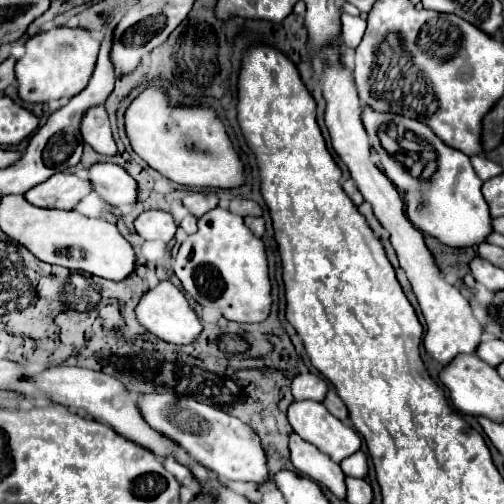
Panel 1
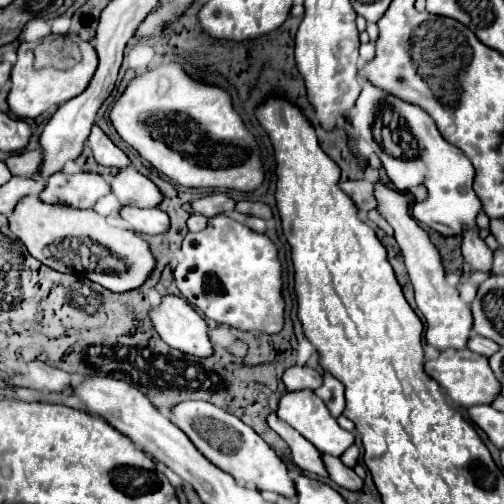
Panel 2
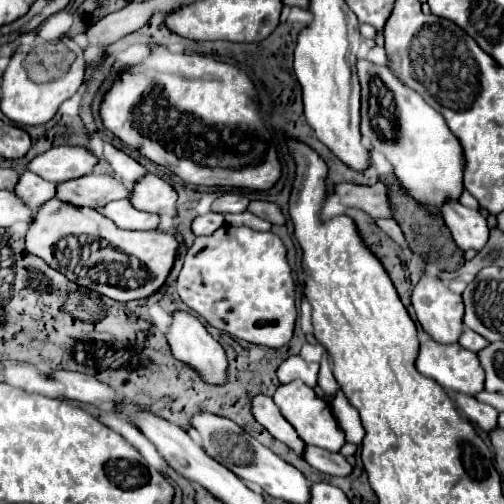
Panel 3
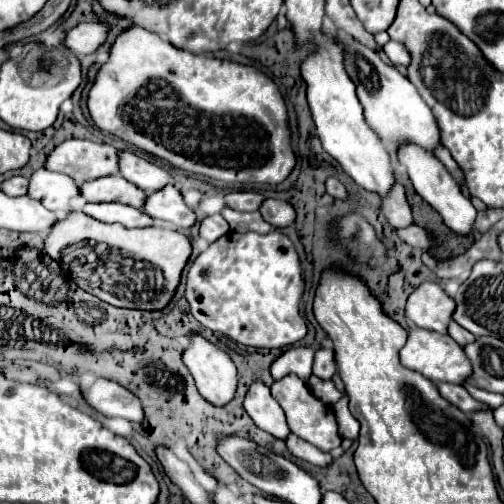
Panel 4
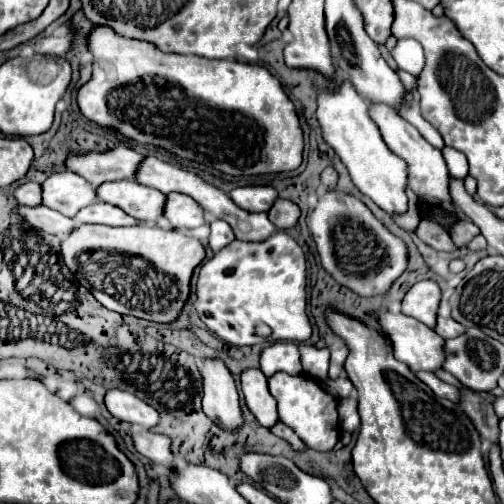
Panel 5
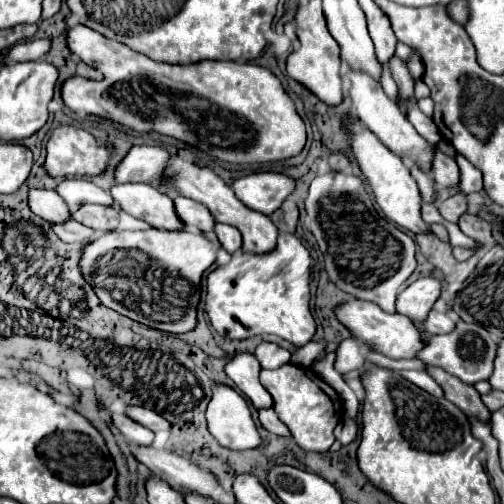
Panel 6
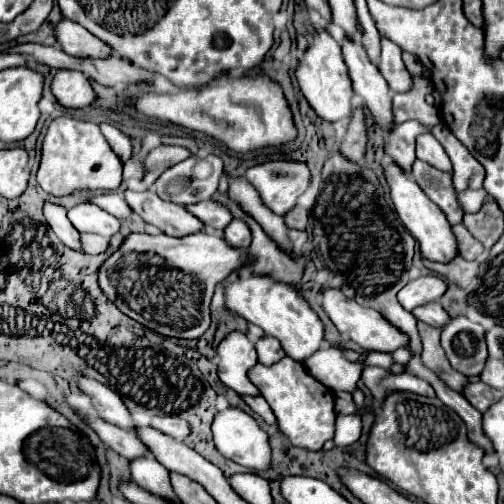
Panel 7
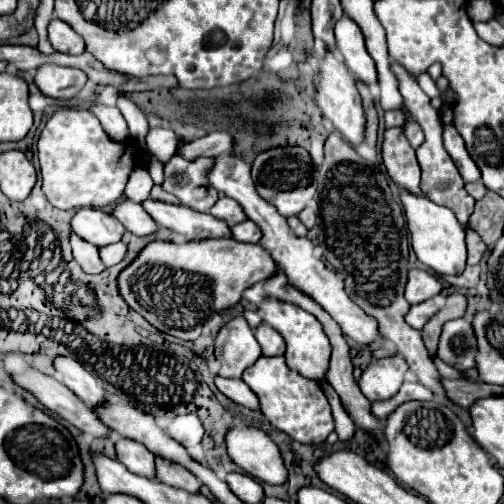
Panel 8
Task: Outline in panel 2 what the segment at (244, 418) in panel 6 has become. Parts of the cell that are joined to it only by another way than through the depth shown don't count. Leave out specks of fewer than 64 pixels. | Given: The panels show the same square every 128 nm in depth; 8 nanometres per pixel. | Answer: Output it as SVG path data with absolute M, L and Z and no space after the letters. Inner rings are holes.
M166 294L162 302L150 310L150 320L154 330L170 348L192 356L212 354L204 318L182 296Z

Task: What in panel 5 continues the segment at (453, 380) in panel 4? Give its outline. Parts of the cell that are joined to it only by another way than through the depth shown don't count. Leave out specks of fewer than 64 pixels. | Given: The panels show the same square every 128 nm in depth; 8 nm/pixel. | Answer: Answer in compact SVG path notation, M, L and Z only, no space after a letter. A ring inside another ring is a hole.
M378 312L376 316L380 328L392 340L396 360L404 362L412 372L436 372L442 368L446 340L436 330L404 314Z

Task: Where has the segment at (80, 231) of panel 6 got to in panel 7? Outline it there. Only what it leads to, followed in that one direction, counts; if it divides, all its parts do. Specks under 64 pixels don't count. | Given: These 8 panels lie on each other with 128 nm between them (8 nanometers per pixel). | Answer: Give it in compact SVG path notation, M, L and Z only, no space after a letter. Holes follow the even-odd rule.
M80 234L80 242L84 244L84 252L88 252L88 254L104 252L108 246L108 240L102 236L96 236L96 234Z

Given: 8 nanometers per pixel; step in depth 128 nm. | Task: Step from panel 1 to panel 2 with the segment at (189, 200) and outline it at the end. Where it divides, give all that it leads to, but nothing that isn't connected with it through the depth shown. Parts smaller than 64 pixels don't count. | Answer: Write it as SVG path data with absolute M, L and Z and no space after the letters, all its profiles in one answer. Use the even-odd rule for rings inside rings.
M216 192L216 194L210 194L210 196L204 196L200 200L194 200L192 202L192 210L196 214L204 214L204 216L216 216L220 212L230 212L234 210L234 200L228 198L226 194L222 192Z

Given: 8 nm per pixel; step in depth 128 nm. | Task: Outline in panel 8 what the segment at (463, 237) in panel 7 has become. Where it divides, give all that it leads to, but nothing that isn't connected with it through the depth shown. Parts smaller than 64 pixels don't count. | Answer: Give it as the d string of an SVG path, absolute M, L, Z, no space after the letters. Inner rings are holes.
M466 228L466 248L468 248L468 252L486 252L488 250L488 246L482 242L482 238L470 228Z

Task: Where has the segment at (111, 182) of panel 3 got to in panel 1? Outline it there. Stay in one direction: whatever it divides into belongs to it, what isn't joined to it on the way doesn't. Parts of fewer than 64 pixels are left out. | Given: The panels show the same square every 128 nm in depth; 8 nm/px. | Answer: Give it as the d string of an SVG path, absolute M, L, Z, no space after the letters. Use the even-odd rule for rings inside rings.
M56 172L50 176L44 184L38 184L36 188L30 188L24 198L30 204L36 204L38 208L64 208L70 210L74 204L92 192L92 186L88 180L82 180L74 174Z

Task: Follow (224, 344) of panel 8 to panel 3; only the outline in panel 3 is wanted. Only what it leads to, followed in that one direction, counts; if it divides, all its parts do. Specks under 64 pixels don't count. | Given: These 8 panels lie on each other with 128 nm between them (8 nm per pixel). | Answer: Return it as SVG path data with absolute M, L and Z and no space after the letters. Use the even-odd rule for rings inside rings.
M256 396L252 400L252 414L276 440L284 442L302 458L306 444L300 440L300 436L296 436L296 430L284 420L284 416L280 414L270 396Z

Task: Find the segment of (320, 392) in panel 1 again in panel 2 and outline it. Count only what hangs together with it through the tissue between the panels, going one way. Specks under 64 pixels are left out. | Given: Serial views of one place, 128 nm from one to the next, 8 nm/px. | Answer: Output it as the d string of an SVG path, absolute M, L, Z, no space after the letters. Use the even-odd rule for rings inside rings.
M292 366L284 372L282 376L284 384L286 384L286 390L288 392L294 392L294 390L304 390L304 388L310 388L310 390L316 390L322 386L322 374L314 368L308 368L308 366Z

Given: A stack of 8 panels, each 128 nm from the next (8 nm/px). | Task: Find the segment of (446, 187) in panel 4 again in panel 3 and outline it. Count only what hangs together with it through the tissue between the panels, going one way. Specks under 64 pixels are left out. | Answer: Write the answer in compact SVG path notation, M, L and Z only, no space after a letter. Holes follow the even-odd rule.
M448 202L442 208L442 218L460 250L480 252L486 246L490 230L486 226L486 218L480 212L470 210L460 202Z

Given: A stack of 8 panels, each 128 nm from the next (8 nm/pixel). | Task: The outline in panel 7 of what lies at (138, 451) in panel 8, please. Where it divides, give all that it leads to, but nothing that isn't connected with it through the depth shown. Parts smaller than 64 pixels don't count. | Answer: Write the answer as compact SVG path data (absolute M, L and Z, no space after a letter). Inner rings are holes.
M154 456L132 460L130 468L132 468L132 480L136 480L140 488L148 488L148 492L156 492L156 496L168 496L168 500L178 498L172 492L172 484L168 480L170 472Z

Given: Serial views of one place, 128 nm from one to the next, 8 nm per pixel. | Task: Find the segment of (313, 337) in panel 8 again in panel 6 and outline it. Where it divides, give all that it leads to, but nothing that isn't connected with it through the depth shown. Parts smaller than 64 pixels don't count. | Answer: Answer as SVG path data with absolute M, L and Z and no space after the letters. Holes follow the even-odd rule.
M282 232L276 248L264 254L232 254L230 264L216 266L206 278L206 312L214 330L230 340L246 340L276 334L296 346L304 346L316 332L310 314L310 252L294 236Z

